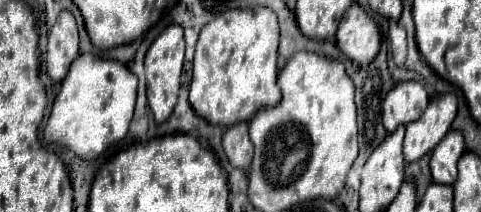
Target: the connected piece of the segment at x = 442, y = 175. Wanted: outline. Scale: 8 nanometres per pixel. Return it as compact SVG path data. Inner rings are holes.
M450 130L442 142L432 150L430 158L430 172L432 180L438 184L454 184L458 178L456 162L464 154L464 136L458 130Z

